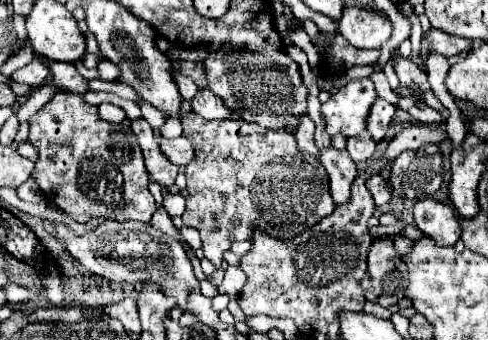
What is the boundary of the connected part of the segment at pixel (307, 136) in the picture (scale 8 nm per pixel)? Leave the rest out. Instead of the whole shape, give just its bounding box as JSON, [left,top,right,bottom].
[296,116,318,156]

